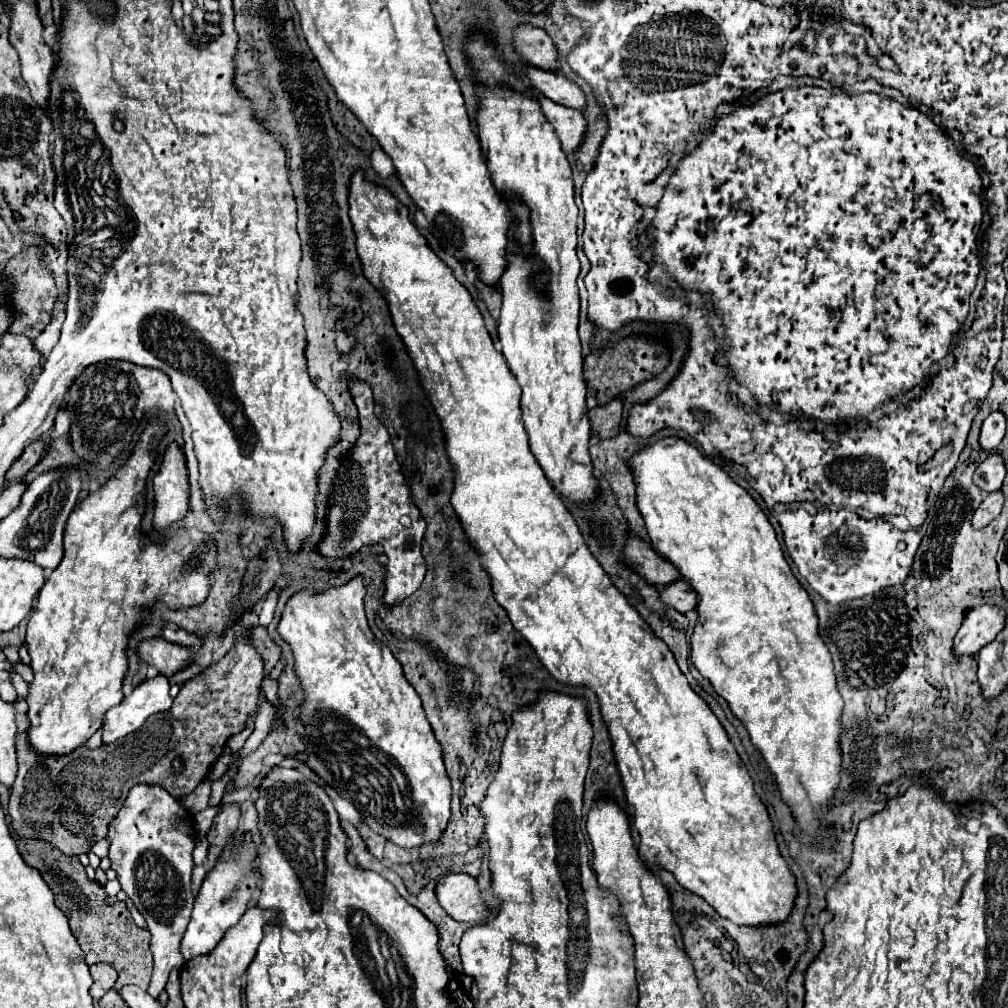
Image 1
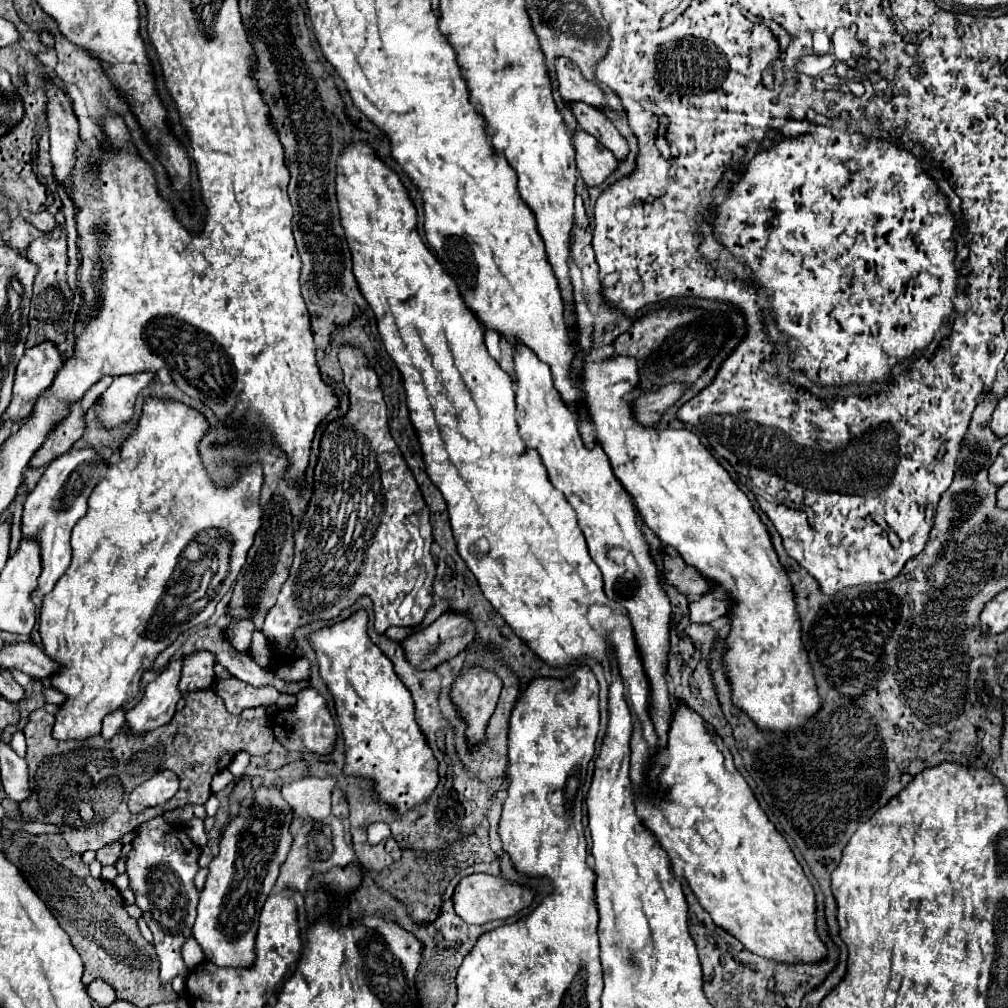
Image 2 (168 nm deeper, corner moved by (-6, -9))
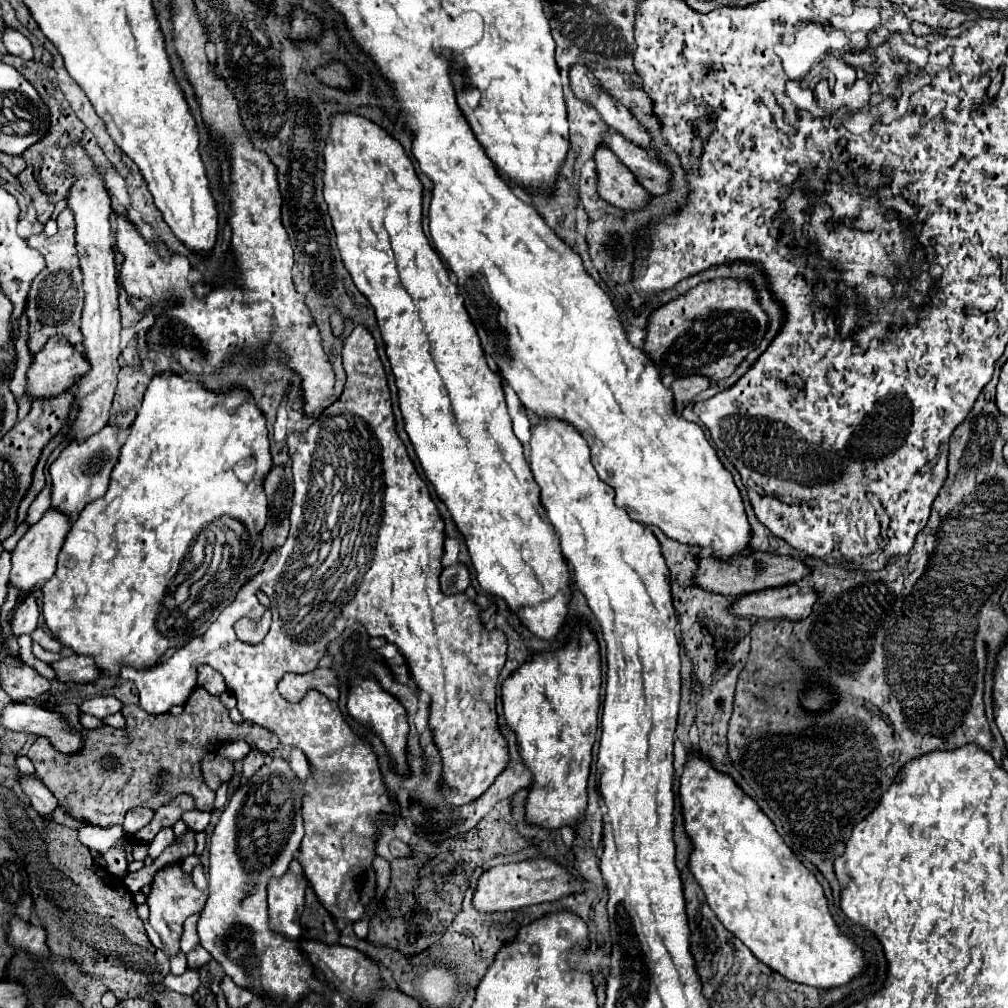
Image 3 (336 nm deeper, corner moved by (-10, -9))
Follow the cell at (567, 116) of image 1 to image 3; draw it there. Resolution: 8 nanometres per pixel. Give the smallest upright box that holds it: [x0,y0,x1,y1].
[594,146,650,212]

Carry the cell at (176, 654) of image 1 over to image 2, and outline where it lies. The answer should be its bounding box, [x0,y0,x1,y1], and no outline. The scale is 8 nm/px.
[178,650,214,694]

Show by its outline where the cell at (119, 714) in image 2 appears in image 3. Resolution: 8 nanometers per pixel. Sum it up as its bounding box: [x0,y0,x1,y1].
[80,696,124,718]

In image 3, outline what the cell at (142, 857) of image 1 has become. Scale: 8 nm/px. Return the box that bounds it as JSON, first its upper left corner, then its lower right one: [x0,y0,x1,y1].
[146,864,206,956]

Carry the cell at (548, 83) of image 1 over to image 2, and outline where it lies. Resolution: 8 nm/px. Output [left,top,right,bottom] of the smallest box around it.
[568,102,628,160]

